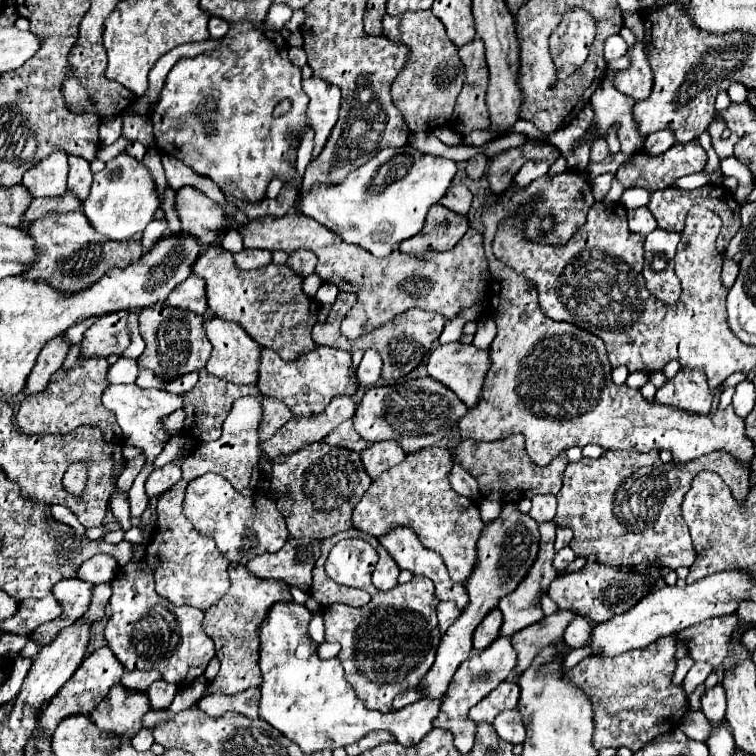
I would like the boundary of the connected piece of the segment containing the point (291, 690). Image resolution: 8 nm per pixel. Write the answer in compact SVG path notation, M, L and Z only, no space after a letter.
M277 603L269 609L269 615L261 625L259 667L263 673L263 683L259 717L297 743L307 755L345 747L371 731L389 731L403 747L419 743L433 729L433 721L439 715L439 703L443 703L443 697L423 697L391 713L369 711L363 701L359 701L355 689L351 689L347 683L341 663L337 659L321 661L317 657L317 643L307 633L309 619L311 613L305 605Z

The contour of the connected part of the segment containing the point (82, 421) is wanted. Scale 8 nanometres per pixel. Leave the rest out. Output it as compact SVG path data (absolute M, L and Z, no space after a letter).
M73 345L63 367L47 383L47 393L29 395L21 403L17 413L19 429L27 435L67 435L79 425L93 425L101 429L105 441L121 441L121 429L115 421L115 415L101 405L101 393L109 385L105 379L107 367L109 363L105 359L79 361L79 345Z

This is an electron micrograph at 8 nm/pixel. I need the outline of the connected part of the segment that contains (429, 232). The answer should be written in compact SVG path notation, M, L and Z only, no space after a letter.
M435 203L427 213L427 225L423 233L409 237L399 245L399 251L409 255L421 255L425 249L449 251L467 231L467 217L449 211L441 203Z

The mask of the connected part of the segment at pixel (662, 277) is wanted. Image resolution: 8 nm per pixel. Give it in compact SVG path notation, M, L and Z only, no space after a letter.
M655 229L645 239L643 277L651 295L665 305L675 305L681 295L681 281L673 271L677 243L679 233L671 233L665 229Z

